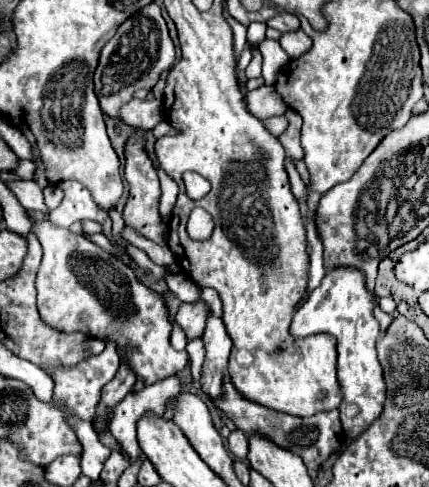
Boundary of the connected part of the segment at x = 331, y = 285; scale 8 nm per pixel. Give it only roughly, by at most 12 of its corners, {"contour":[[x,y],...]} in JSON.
{"contour":[[336,267],[302,303],[294,337],[338,339],[338,409],[352,439],[382,413],[378,295]]}

